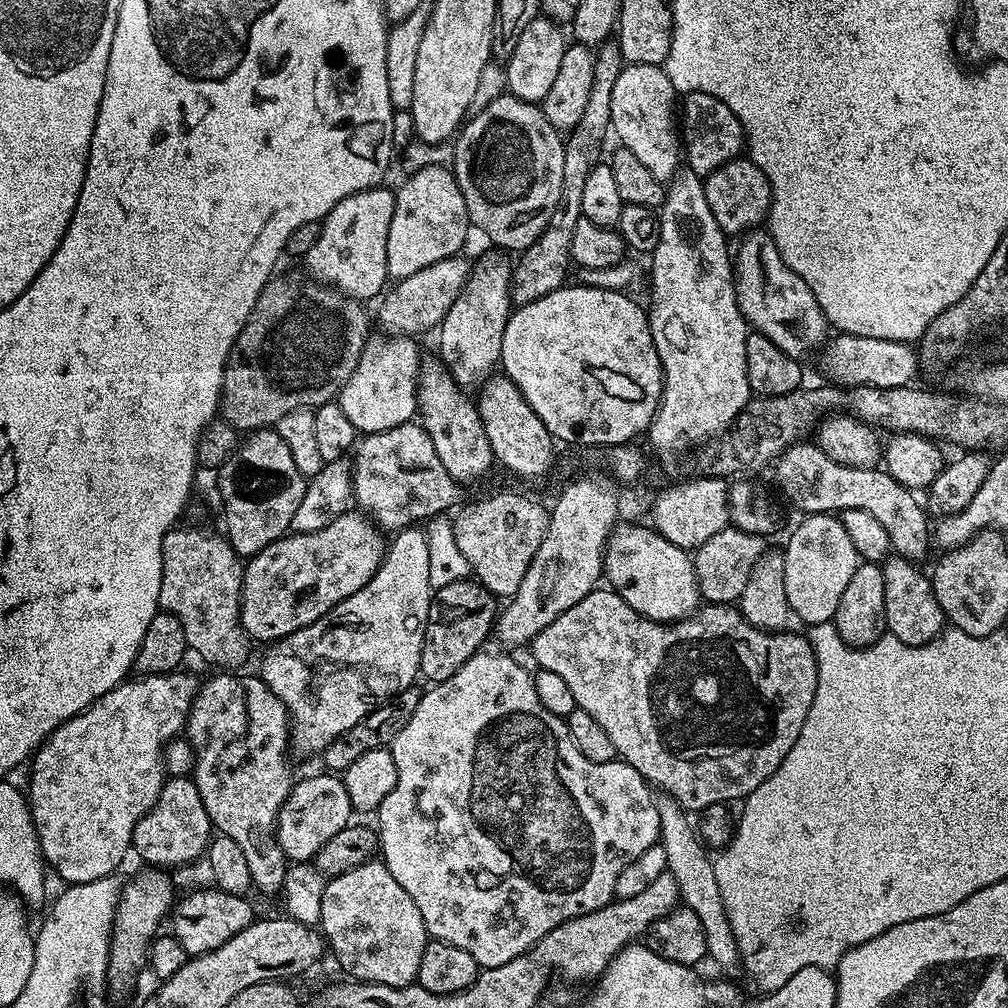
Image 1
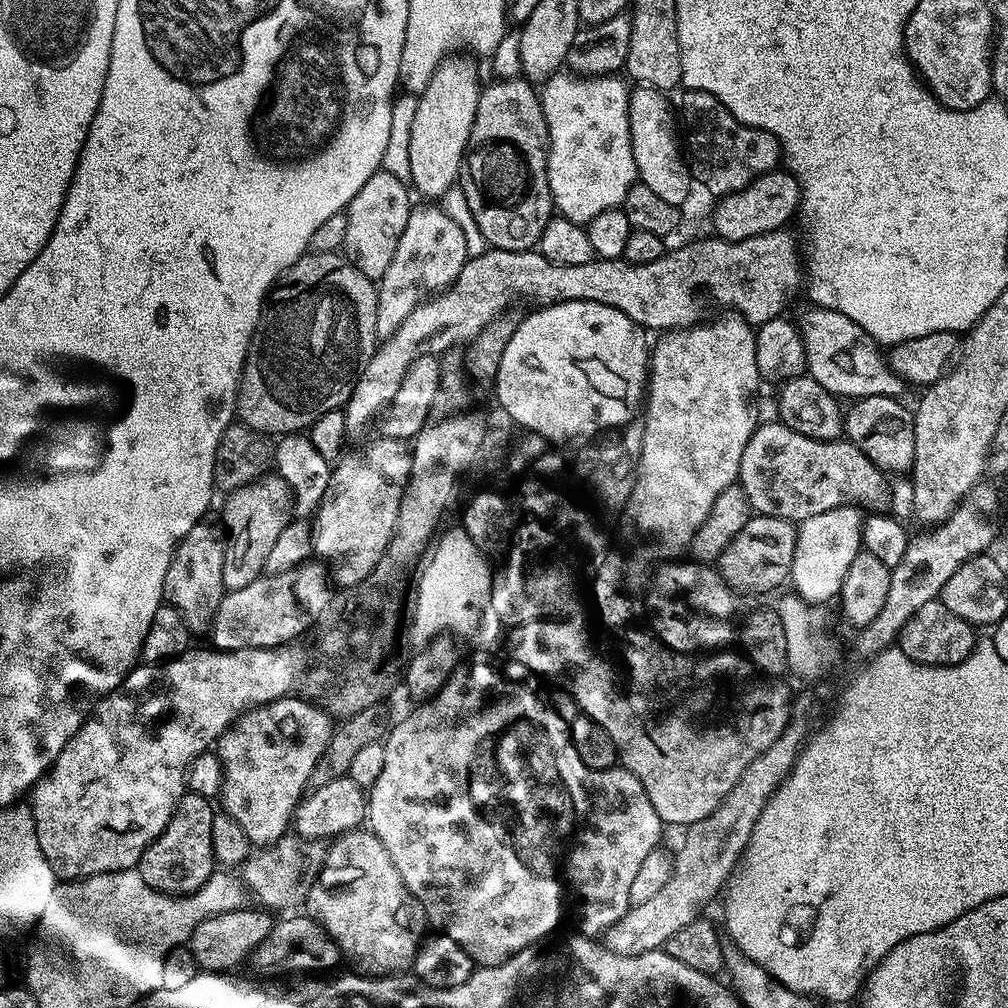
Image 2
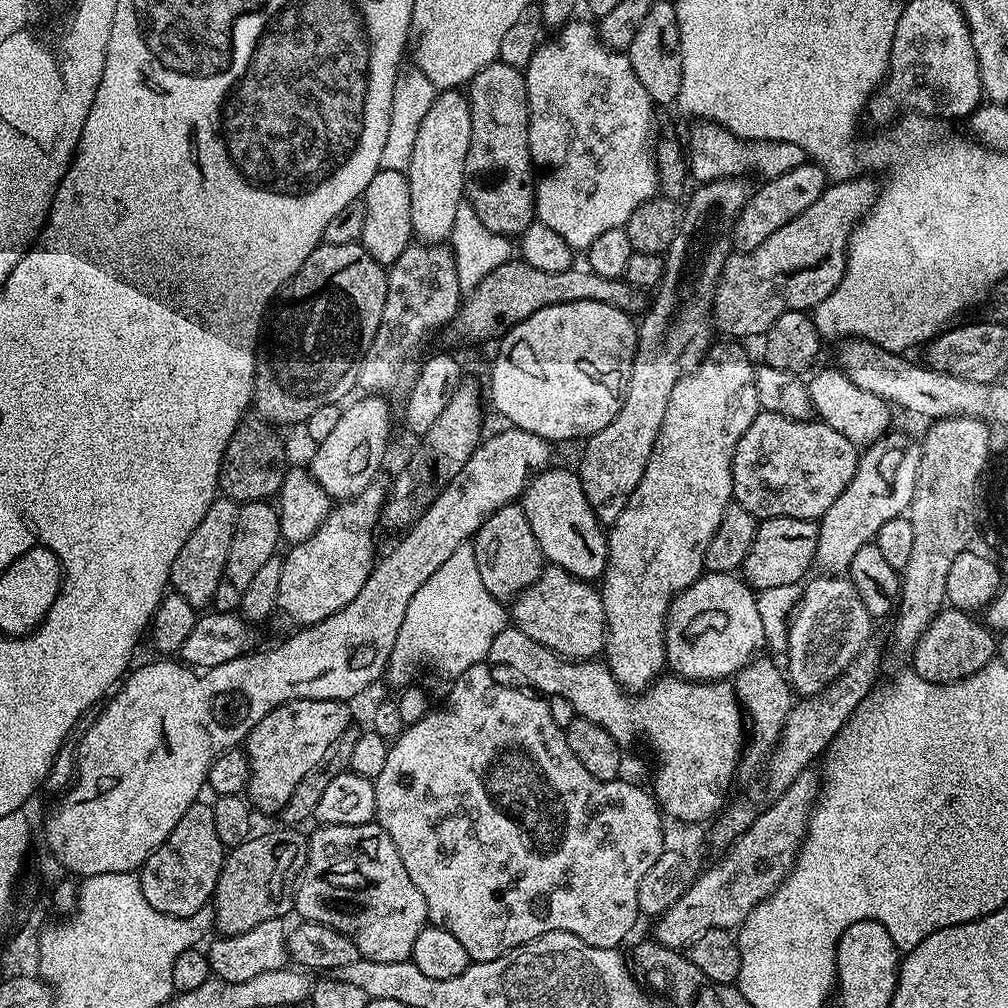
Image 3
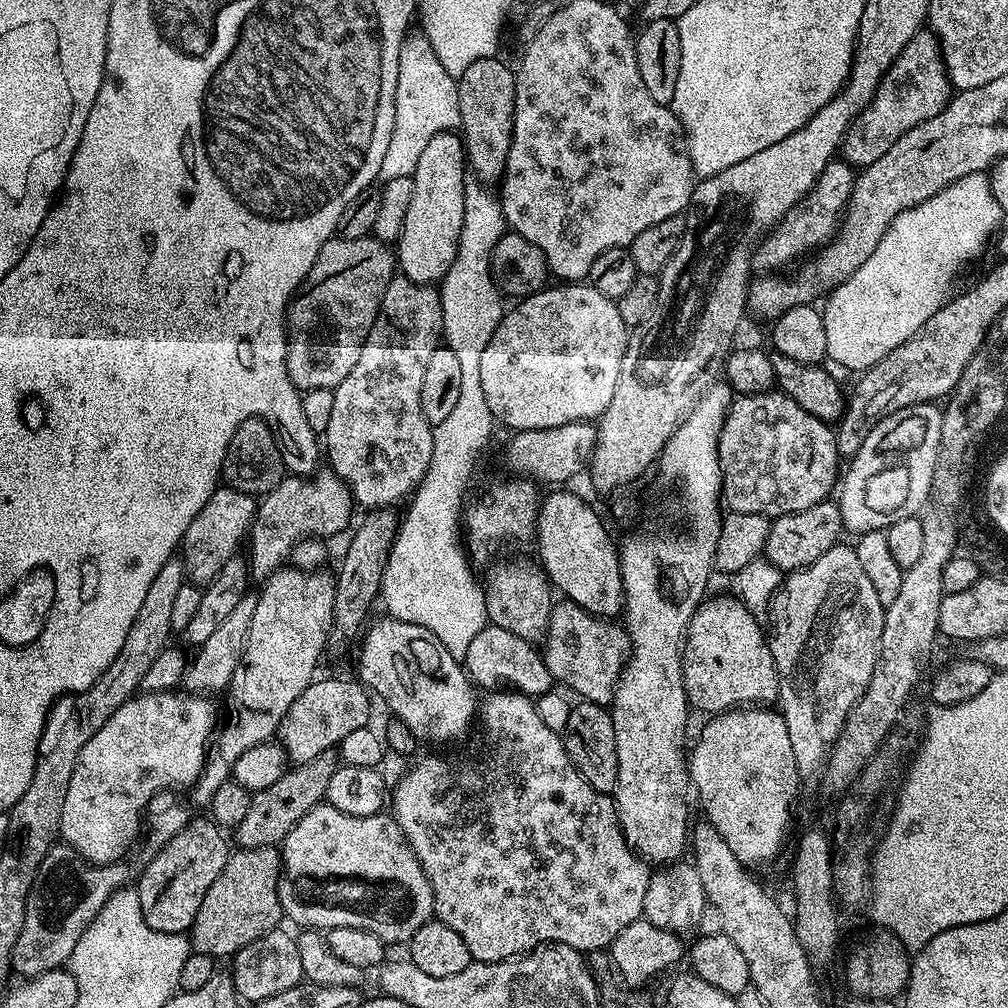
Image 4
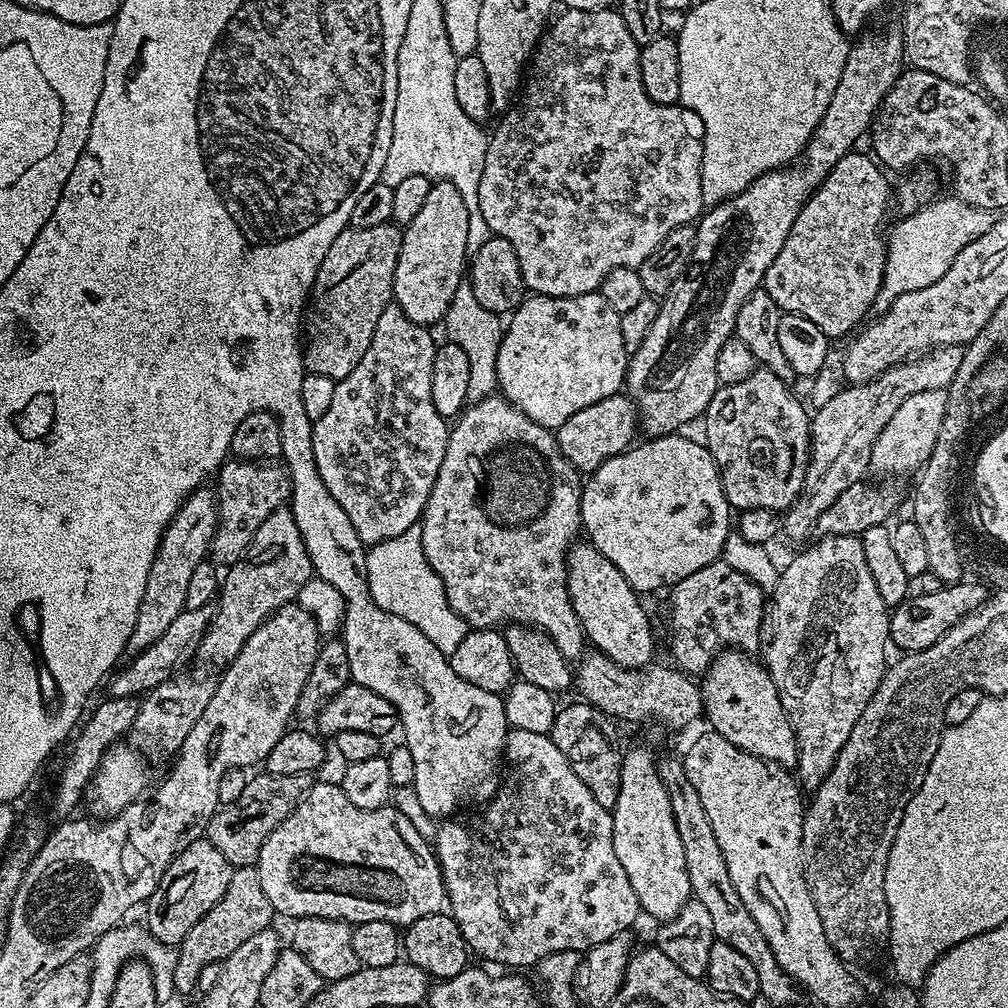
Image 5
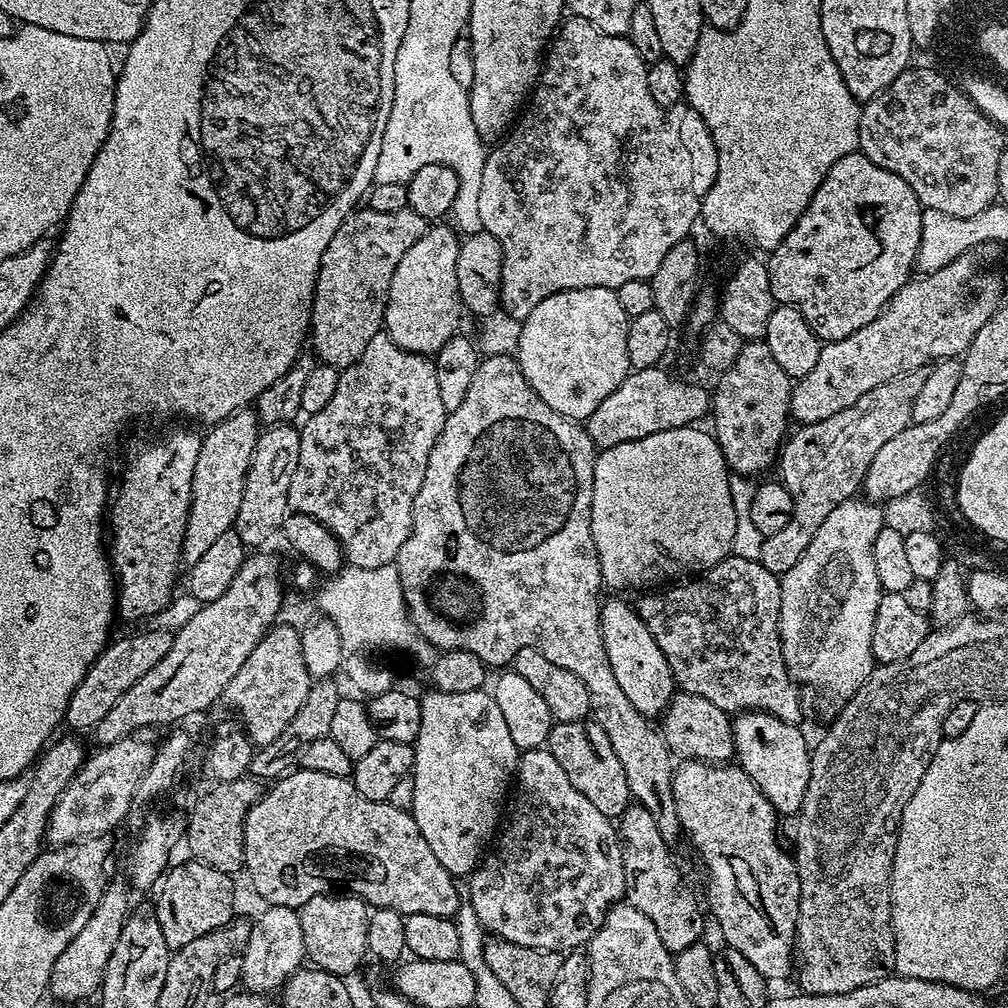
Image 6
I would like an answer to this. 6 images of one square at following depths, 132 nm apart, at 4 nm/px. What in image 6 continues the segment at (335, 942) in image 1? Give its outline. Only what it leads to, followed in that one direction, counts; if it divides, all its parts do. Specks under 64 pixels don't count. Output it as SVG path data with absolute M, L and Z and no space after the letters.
M300 768L296 772L289 771L280 776L271 786L272 789L265 791L256 803L246 814L244 823L244 868L248 876L252 879L252 884L256 887L256 892L268 906L286 906L287 908L299 908L310 898L331 893L333 890L343 890L345 893L362 898L372 908L389 908L398 910L403 916L413 916L414 914L434 914L435 916L455 917L458 906L462 899L462 892L456 889L457 881L434 858L434 850L426 843L426 838L422 838L422 830L418 830L418 822L414 822L411 811L403 812L390 803L382 800L371 800L362 798L358 790L352 784L351 779L346 776L335 776L334 774L318 774L314 770Z

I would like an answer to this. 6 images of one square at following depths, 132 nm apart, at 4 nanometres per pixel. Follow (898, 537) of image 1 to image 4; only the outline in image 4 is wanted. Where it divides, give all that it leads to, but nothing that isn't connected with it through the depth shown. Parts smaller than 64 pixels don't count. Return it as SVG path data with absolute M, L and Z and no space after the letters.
M779 390L759 392L753 396L737 395L733 399L718 438L718 458L722 474L720 491L728 512L775 518L810 510L810 506L829 499L838 484L835 431L825 421L806 414L798 402Z

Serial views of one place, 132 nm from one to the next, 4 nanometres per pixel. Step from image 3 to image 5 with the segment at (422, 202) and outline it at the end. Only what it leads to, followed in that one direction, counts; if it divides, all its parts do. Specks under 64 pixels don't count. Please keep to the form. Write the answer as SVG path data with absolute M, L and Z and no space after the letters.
M449 180L433 183L414 222L403 229L402 250L392 279L394 302L410 322L433 326L443 321L450 298L454 298L454 290L458 290L466 276L466 257L469 255L466 230L470 230L470 214L466 214L462 194L454 190Z

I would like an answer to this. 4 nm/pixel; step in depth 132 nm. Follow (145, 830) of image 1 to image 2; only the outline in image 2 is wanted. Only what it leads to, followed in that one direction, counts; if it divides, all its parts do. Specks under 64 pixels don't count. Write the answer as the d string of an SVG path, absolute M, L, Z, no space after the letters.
M185 791L178 802L166 830L142 854L138 869L142 882L159 892L167 892L170 896L184 896L204 885L210 874L217 867L214 858L214 846L210 842L213 801L197 793Z

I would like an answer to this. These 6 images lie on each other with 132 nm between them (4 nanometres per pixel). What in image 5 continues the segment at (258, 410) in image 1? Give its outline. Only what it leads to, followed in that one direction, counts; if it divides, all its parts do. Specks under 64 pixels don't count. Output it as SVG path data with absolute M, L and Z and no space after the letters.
M387 222L376 226L369 226L365 229L347 227L343 232L338 234L338 238L334 238L334 242L330 242L330 250L326 250L326 258L322 258L322 266L318 266L318 274L312 283L312 290L306 305L306 311L302 317L302 336L306 343L303 345L304 366L308 372L314 374L326 374L326 378L331 380L345 380L350 374L350 370L354 370L354 366L358 366L358 362L362 362L362 354L366 354L366 350L370 346L370 338L374 338L374 326L378 326L378 317L382 314L382 310L386 310L386 306L393 303L392 295L392 279L394 278L394 270L398 266L398 254L402 250L403 231L395 223Z

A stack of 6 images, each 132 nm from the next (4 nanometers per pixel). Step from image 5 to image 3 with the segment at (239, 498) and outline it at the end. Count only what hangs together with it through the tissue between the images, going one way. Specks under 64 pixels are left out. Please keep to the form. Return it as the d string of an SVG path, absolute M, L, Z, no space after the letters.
M217 498L210 510L206 510L206 518L198 522L194 534L186 538L186 546L178 550L178 558L174 558L171 591L182 594L182 598L186 598L186 602L190 602L190 606L198 610L207 609L218 590L218 582L222 578L222 570L226 566L226 558L230 554L234 538L237 511L238 505L235 500Z

